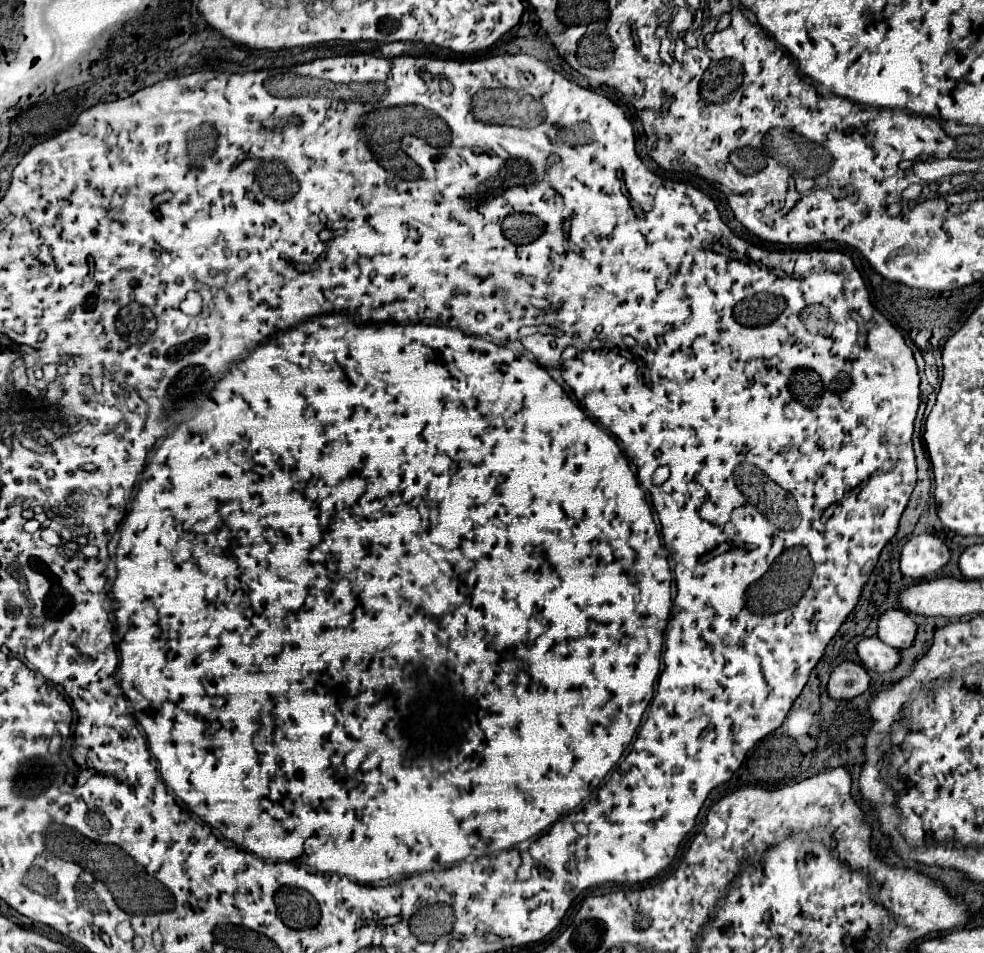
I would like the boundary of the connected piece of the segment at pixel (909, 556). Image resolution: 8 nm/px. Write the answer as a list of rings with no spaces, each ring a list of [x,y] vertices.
[[[934,534],[910,538],[902,548],[900,570],[910,578],[924,578],[942,570],[950,560],[950,548]]]

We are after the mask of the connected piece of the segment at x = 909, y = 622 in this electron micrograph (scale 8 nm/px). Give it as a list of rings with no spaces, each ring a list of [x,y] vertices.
[[[888,610],[880,616],[878,638],[892,648],[910,648],[914,644],[918,626],[904,610]]]

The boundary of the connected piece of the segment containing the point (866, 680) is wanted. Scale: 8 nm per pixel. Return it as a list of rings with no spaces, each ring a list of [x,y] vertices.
[[[842,662],[834,668],[830,682],[828,682],[828,694],[836,700],[850,700],[860,694],[864,694],[870,686],[870,676],[864,666],[856,662]]]

